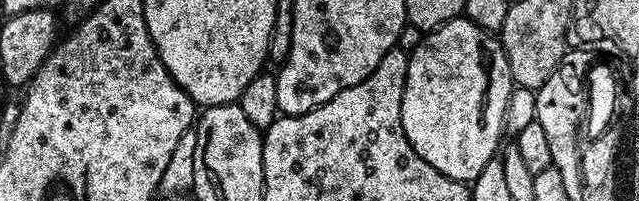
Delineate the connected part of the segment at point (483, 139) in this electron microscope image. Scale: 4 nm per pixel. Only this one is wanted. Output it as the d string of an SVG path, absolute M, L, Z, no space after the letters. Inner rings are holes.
M459 16L437 30L429 31L419 46L409 51L409 55L408 76L402 97L404 136L408 136L414 151L428 160L432 168L457 182L473 184L499 153L498 141L504 135L508 100L516 88L501 41L491 31L482 30L469 18Z

